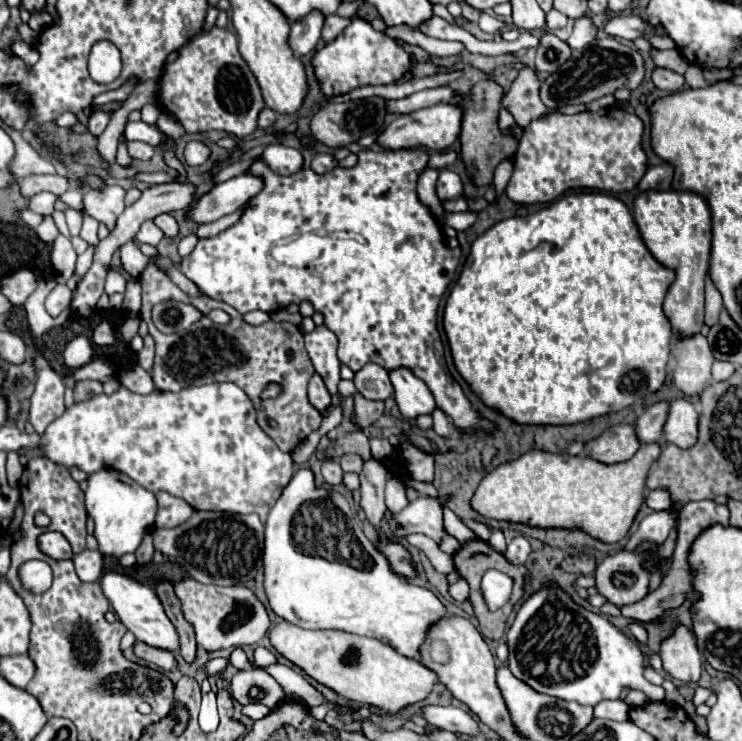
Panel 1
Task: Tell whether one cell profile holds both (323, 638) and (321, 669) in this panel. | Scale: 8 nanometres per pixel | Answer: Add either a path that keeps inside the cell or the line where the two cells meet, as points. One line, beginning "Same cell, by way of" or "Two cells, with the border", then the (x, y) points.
Same cell, by way of (327, 653)

